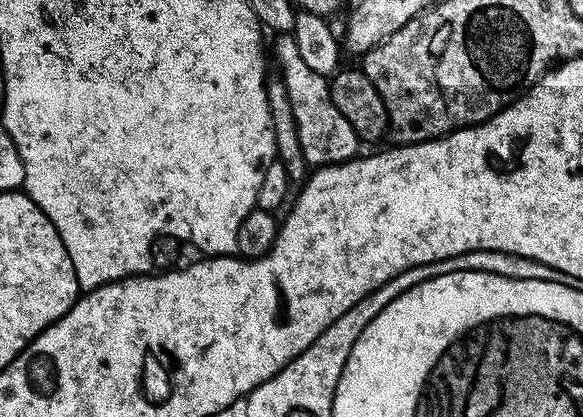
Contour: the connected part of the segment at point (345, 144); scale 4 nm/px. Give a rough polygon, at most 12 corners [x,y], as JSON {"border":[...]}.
{"border":[[290,34],[275,59],[303,155],[350,163],[361,136],[333,105],[328,76],[313,73]]}

